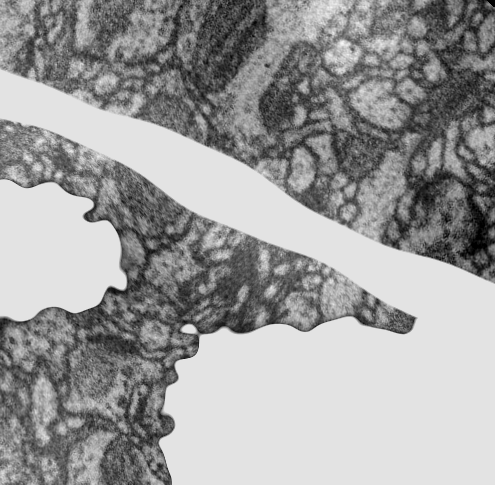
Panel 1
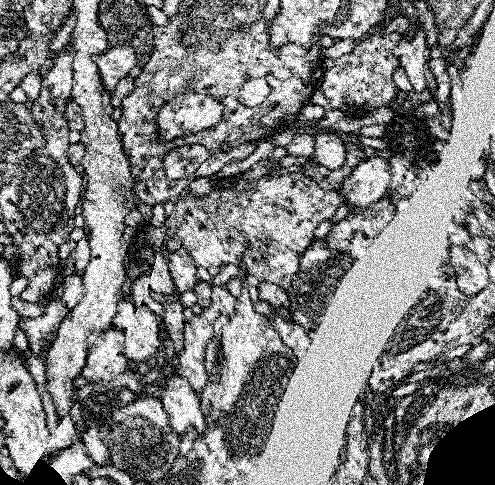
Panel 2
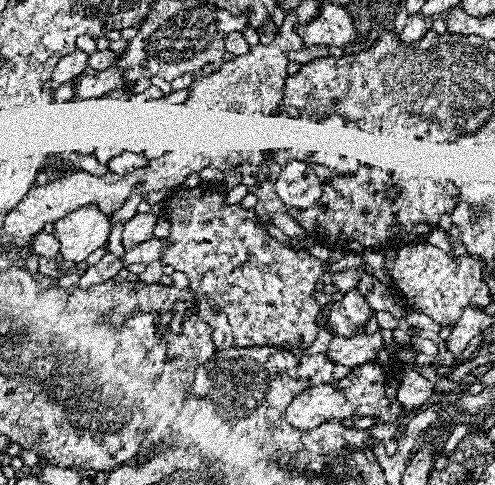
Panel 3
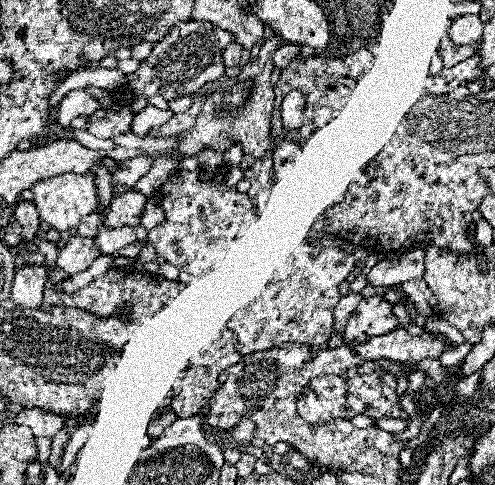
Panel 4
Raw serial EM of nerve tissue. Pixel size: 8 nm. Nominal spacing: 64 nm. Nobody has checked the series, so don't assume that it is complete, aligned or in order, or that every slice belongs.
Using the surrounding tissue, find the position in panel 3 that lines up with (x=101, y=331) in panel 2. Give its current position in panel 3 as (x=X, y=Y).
(x=93, y=212)

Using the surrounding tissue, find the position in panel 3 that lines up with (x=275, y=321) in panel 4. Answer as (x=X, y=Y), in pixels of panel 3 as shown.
(x=254, y=319)

